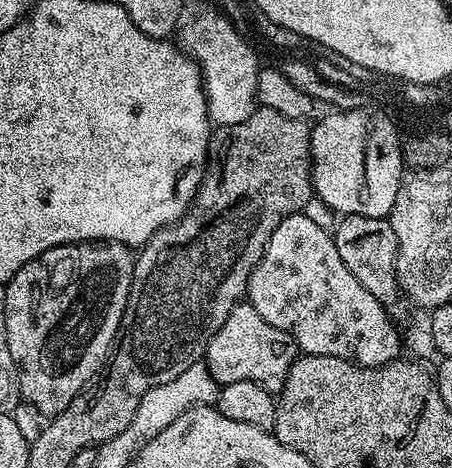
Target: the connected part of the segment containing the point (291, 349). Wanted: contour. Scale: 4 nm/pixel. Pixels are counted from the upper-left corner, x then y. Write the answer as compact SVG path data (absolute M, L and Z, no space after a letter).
M240 303L229 311L229 319L221 323L217 335L207 342L205 364L220 386L238 381L252 381L261 387L278 391L287 382L297 356L295 340L285 331L265 323L249 303Z

